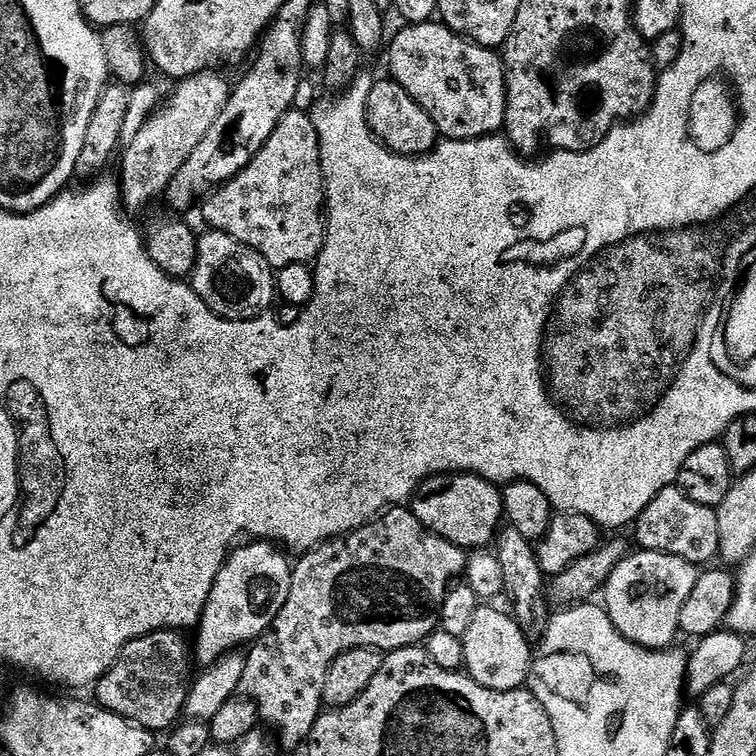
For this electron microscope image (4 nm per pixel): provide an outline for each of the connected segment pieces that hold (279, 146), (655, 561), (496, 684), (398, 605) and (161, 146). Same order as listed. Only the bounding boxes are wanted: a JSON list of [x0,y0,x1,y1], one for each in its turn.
[[203,110,326,270],[602,550,697,650],[462,606,534,692],[242,506,469,748],[118,70,230,213]]

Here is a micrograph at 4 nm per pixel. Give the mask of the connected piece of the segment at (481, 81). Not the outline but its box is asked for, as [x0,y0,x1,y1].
[388,22,506,140]

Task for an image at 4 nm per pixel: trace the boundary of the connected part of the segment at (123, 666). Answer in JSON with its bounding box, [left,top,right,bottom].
[94,640,192,734]

